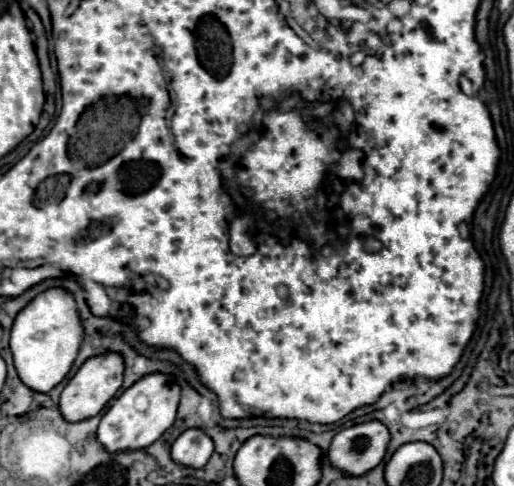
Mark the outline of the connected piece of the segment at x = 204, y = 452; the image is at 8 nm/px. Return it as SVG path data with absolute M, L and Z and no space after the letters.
M198 428L182 432L172 444L172 460L188 468L202 468L214 452L214 442Z

